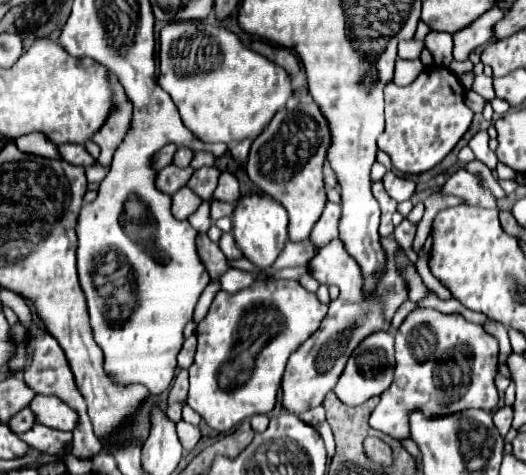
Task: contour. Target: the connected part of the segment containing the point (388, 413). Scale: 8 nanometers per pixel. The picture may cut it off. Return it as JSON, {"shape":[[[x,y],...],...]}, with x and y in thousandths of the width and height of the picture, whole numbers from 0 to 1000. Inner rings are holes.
{"shape":[[[789,648],[751,699],[751,792],[743,813],[724,829],[717,859],[705,867],[705,901],[762,926],[778,922],[778,859],[800,859],[819,876],[857,872],[884,859],[941,863],[949,851],[949,821],[941,813],[945,749],[949,720],[918,686],[888,678],[876,661]]]}

